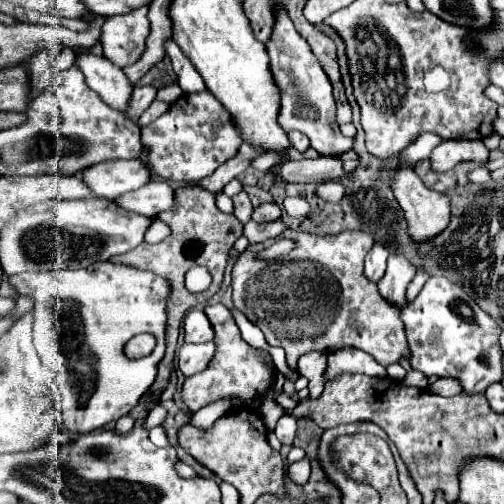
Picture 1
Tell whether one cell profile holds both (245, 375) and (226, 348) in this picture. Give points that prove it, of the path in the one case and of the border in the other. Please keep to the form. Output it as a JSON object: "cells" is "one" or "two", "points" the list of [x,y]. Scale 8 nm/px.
{"cells":"one","points":[[249,373]]}

